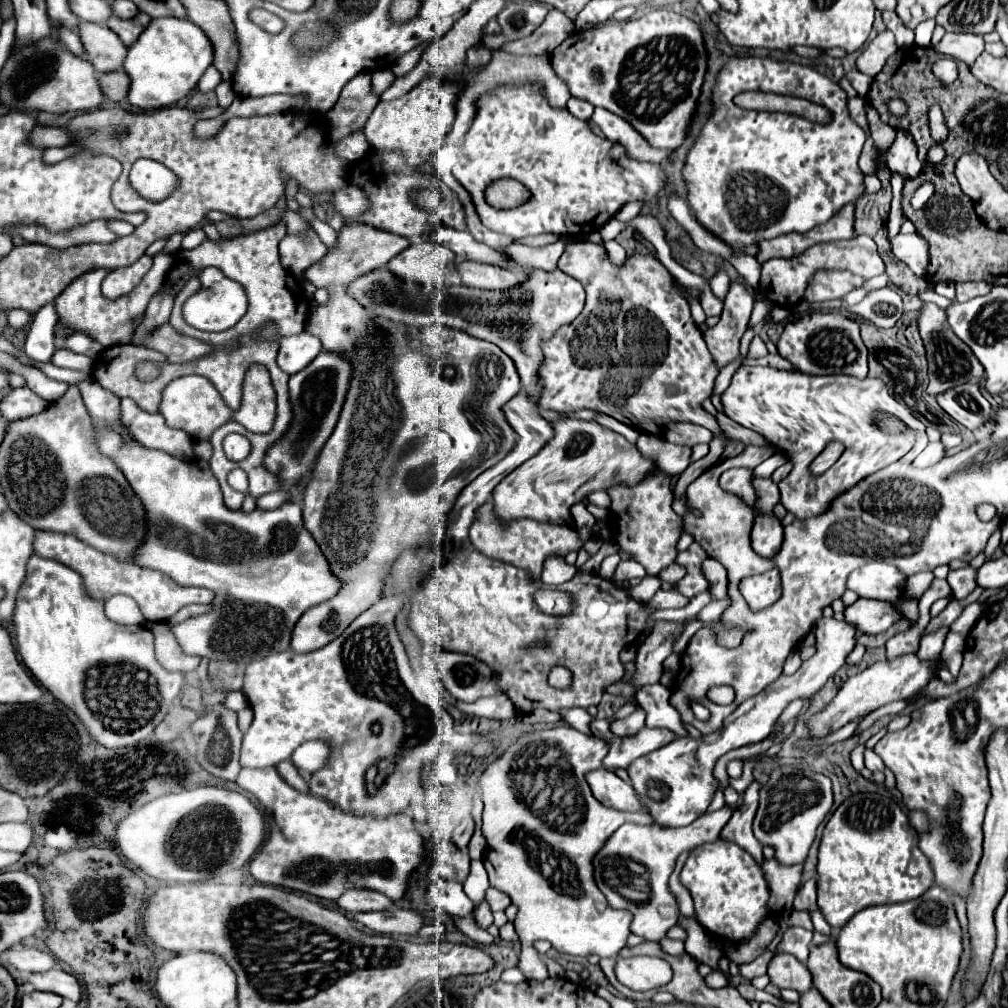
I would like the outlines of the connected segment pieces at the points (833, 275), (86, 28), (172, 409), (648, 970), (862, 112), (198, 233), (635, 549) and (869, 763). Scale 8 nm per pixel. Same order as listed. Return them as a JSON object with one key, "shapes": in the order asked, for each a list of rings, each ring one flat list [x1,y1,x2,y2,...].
{"shapes":[[[818,270,806,288,804,299,808,302,844,298,848,292,862,288,864,278,846,270]],[[82,22,78,26,78,36,94,70,98,74,120,70,126,56,126,46,120,42,120,38,106,24]],[[180,376,172,380,164,392,162,392,162,404,160,404,160,414,166,418,166,424,170,428,180,428,188,432,194,440,208,440,210,434,222,426,226,420,236,418,234,412,228,412,226,406,220,400,220,394,216,392,214,384,204,378,204,376]],[[618,958,616,976,632,990,654,990,672,978,672,968,660,958]],[[856,96,856,98,848,98,848,110,852,120,856,120,856,124,868,134,868,122,866,122,866,100]],[[194,228,194,230,190,230,190,232,184,234,184,238,182,238,182,250,192,250,192,248,200,246,204,240,206,240,204,230,202,228]],[[656,470,654,476,642,480,638,486,634,488,610,488,608,490,610,498,612,498,612,514,614,514,614,522,616,518,624,516,624,536,614,536,614,542,626,552,632,554,632,558,636,562,640,562,646,572,648,578,644,582,640,582,638,586,630,588,632,596,636,596,636,600,646,602,646,598,652,598,658,590,658,580,654,580,660,570,664,570,666,566,674,564,676,556,678,556,678,538,684,530,684,522,682,518,672,510,672,490,670,490,670,476,664,474,662,470]],[[873,748,864,752,865,766,872,772,884,771,885,765,882,759,874,752]]]}

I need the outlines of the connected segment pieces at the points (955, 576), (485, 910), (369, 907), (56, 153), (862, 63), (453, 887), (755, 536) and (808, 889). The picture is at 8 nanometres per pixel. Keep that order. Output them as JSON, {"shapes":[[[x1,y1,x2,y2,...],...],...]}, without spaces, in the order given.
{"shapes":[[[965,566,957,570,950,570,948,574,948,584,952,588,952,594,956,600,962,600,966,598,970,592,976,588,976,584,972,584,972,576,974,576,974,568,970,566]],[[486,902,480,904,480,906,474,910,474,916,476,916,476,924,478,924,480,928,488,930,488,926,492,924,492,912,490,912,490,908,488,908]],[[350,890,340,896,338,906,346,912,384,912,394,908,394,902,380,896,380,892,368,892,368,890]],[[46,148,44,150,44,162,48,162,48,164,62,162,68,156,72,156,72,150,70,148]],[[884,30,884,32,880,32,880,34,866,46,866,50,858,56,856,66,858,66,860,72,864,72,864,74,868,74,868,76,874,78,874,76,884,68,886,60,888,60,897,49,894,34,890,32,890,30]],[[436,880,430,884,430,896,436,906,440,906,450,916,470,916,474,910,472,900,464,894,460,882,448,882,448,880]],[[756,512,752,528,752,548,762,558,772,558,782,546,782,524,774,516,762,516]],[[808,880,802,886,802,890,796,894,794,908,796,910,808,910,808,912,818,910,818,906,816,906,816,882,814,880]]]}

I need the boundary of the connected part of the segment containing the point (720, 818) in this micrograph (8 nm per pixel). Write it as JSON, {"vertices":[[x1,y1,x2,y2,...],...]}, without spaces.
{"vertices":[[724,806,712,814,700,816,684,828,660,828,622,824,602,846,594,858,594,878,612,908,622,908,632,914,630,932,648,942,660,942,668,930,678,924,680,910,676,896,668,888,668,878,674,870,676,858,684,850,694,850,700,844,718,840,718,834,732,818,734,808]]}

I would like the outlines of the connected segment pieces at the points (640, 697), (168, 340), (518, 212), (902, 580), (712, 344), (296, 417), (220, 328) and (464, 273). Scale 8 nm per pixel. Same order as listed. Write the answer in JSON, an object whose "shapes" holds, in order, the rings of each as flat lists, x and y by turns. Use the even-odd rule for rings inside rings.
{"shapes":[[[658,684,642,686,636,692,638,704,646,710,646,726,648,728,666,728,674,732,678,738,688,736,688,730,684,728,680,714,676,708,670,706,670,688]],[[164,324,162,328,154,328,152,334,144,338,144,346,152,350,160,350,162,354,168,356,170,362,194,360,210,352,210,346,206,346,204,342,178,336,170,324]],[[538,86,496,88,494,92,486,94,486,96,478,102,478,108,480,108,480,112,478,112,472,128,468,130,468,136,464,136,462,152,460,152,460,162,458,162,456,168,454,168,454,176,464,184,464,188,468,188,468,192,472,192,472,200,474,200,476,212,478,212,478,216,480,216,480,220,482,220,482,224,484,224,486,228,490,228,490,230,494,230,494,232,500,232,500,234,514,236,516,240,526,238,526,236,538,236,538,234,544,234,544,232,546,232,546,234,556,234,556,236,566,236,566,234,568,234,568,236,578,236,578,234,582,234,582,232,588,234,588,232,594,232,594,230,602,228,622,206,626,206,626,204,630,204,630,202,636,202,638,198,640,198,640,202,642,202,644,206,648,206,648,208,658,208,658,194,660,194,662,190,666,190,666,186,668,186,668,178,666,178,666,172,662,170,662,166,660,166,658,162,642,162,642,160,630,158,628,152,626,152,626,148,624,148,622,144,612,142,612,140,602,138,602,136,596,136,596,134,588,128,588,122,578,120,578,118,572,116,568,110,550,108,550,106,546,104,546,100,542,98],[502,178,512,178,512,180,522,182,522,184,528,188,530,198,528,198,524,204,520,204,520,206,516,206,516,208,510,208,510,210,498,210,498,208,490,206,490,204,486,202,486,188,488,188,492,182,502,180]],[[870,562,854,570,846,580,846,590,852,590,862,598,880,598,894,602,914,624,918,620,918,600,906,598,906,586,908,576,896,566,884,562]],[[732,282,724,300,724,312,714,328,704,330,704,340,718,370,738,358,740,338,748,326,754,298,744,290,742,282]],[[320,352,302,372,290,376,290,404,292,404,292,422,284,436,276,440,266,456,264,466,274,472,284,484,292,486,300,482,308,472,312,472,320,450,336,428,336,422,342,412,342,404,352,380,352,364,340,352]],[[215,267,205,268,198,274,198,278,202,288,186,300,184,320,190,326,194,326,198,330,206,330,206,332,224,332,224,330,232,328,244,316,244,312,248,308,246,290,238,282,226,278,223,272]],[[458,262,456,272,460,272,460,280,464,286,480,288,480,290,510,290,522,284,516,272,508,268,496,268,486,264,472,264,472,262]]]}

